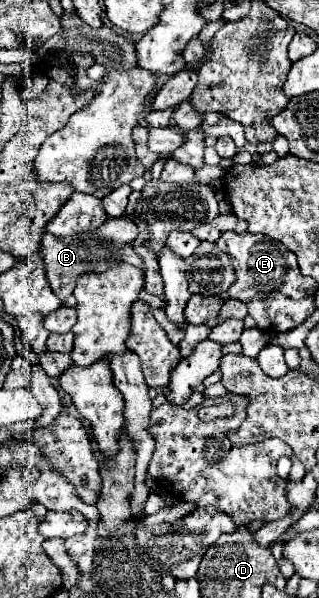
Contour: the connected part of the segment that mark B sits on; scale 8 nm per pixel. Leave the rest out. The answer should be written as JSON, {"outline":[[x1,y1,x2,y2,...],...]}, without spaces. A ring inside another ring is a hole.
{"outline":[[109,217,105,225,89,233,77,233,77,237,53,237,51,233,45,233,41,241,41,255,45,259,47,279,51,283,53,293,65,299,67,295,73,293,75,279,81,273,105,273,105,269,123,263,121,249,125,245,131,245,137,235,139,235,137,225,129,217,117,217,117,219]]}

